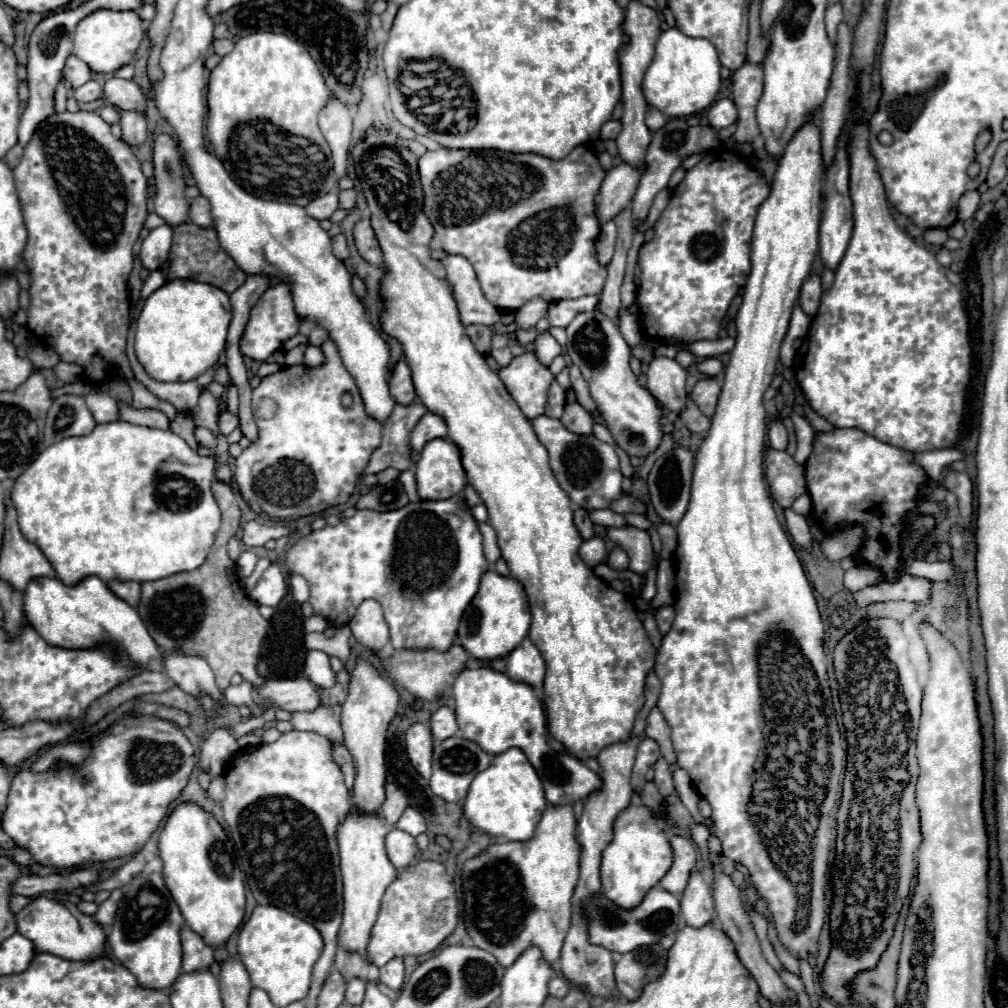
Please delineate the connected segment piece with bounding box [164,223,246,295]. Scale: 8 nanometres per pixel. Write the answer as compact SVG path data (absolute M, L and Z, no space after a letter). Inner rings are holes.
M184 223L184 225L174 227L174 243L170 249L170 259L164 267L164 275L168 281L194 279L194 281L210 283L224 289L228 295L234 293L246 281L246 273L238 269L238 265L220 249L214 229L202 229L194 223Z

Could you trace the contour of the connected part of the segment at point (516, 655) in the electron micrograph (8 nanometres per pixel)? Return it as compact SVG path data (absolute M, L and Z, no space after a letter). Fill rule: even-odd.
M526 637L508 657L506 657L506 673L516 681L528 681L534 689L542 687L546 665L536 649L536 645Z

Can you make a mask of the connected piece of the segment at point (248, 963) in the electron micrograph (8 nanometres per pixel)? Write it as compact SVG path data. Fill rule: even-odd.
M258 905L238 935L238 955L254 987L266 991L274 1005L286 1007L308 995L312 967L322 953L322 937L314 925L278 909Z

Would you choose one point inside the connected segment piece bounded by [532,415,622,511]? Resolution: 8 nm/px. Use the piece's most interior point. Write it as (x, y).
(588, 470)

